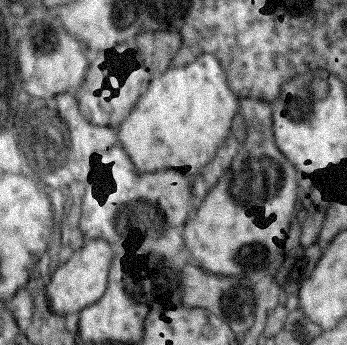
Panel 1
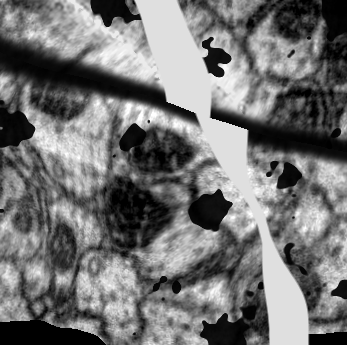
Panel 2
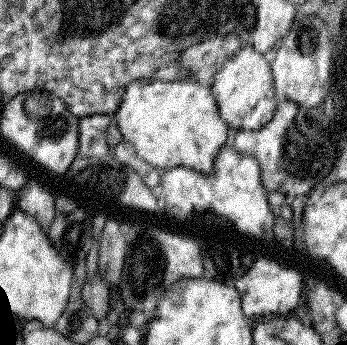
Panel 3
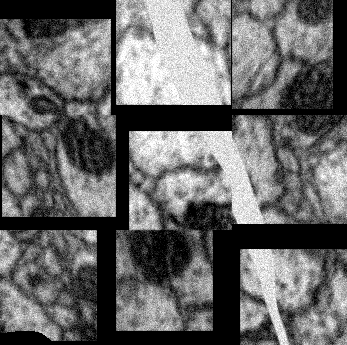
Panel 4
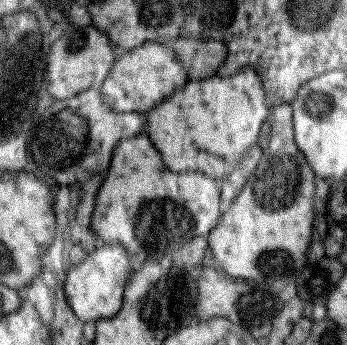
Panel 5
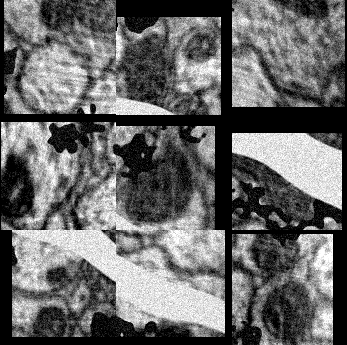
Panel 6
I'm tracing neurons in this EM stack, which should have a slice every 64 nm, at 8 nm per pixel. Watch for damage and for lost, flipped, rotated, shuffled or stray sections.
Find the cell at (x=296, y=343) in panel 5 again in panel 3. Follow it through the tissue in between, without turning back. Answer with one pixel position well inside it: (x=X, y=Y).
(x=94, y=294)

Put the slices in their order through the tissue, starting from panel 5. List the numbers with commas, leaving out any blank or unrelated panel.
5, 1, 3, 6, 4, 2

